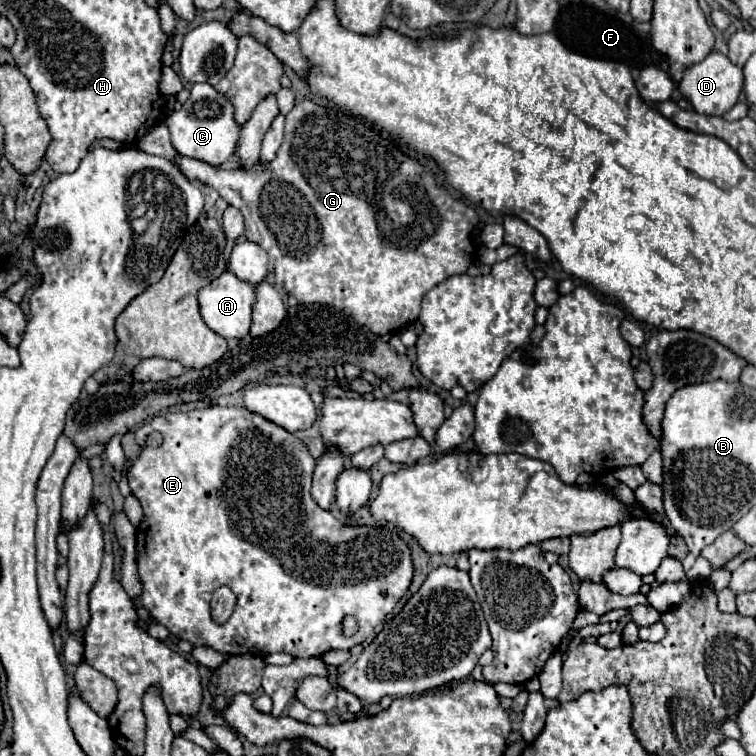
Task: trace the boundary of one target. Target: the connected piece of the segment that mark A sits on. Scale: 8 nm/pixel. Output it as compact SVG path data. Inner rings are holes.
M226 270L198 292L198 304L200 304L200 314L210 330L214 330L224 338L244 338L252 322L250 314L254 304L254 286L236 278Z

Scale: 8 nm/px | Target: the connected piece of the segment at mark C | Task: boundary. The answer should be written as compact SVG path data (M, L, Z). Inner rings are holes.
M194 84L190 90L190 98L182 104L182 108L166 118L172 146L182 156L196 158L212 166L220 166L234 154L234 146L240 134L240 128L234 122L232 112L234 108L228 102L228 98L218 94L210 84Z

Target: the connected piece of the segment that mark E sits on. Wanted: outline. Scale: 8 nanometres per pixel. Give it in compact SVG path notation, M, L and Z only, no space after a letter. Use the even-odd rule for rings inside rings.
M206 406L190 412L168 412L166 416L156 416L144 426L140 426L136 432L136 442L140 444L140 454L134 458L130 468L126 470L132 494L140 500L144 508L144 520L138 526L138 572L140 580L144 584L144 592L140 596L140 604L152 614L154 620L164 624L170 634L188 640L192 646L210 646L220 654L258 654L260 658L274 652L286 652L294 658L316 658L324 652L342 648L350 650L352 646L366 642L368 636L372 636L372 630L384 622L386 614L392 612L396 602L406 594L414 566L410 560L410 548L406 542L388 528L372 528L372 526L344 526L338 522L328 510L322 510L314 498L310 496L310 484L312 484L312 472L316 466L316 460L310 456L306 444L298 440L292 432L284 430L282 426L266 420L264 416L250 412L244 406ZM152 432L160 432L164 436L164 442L156 448L144 446L146 438ZM226 584L234 590L238 602L232 612L232 616L224 624L216 624L210 618L210 598L212 592ZM354 616L358 620L358 630L354 636L344 636L342 632L342 618Z

